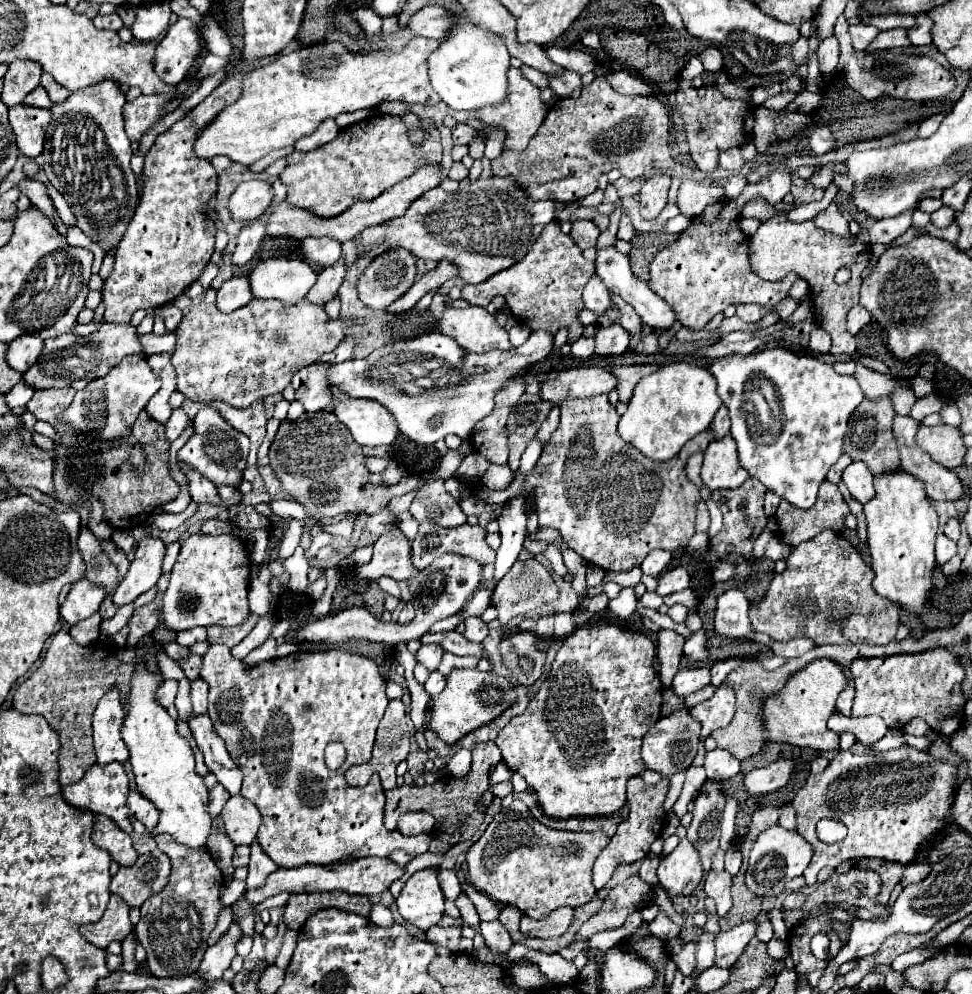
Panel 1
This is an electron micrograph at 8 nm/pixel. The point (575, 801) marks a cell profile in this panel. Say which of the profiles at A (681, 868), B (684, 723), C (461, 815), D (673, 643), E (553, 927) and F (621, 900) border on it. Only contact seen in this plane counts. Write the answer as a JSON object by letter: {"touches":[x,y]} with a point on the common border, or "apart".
{"A":"apart","B":{"touches":[641,744]},"C":{"touches":[499,750]},"D":{"touches":[658,678]},"E":"apart","F":"apart"}

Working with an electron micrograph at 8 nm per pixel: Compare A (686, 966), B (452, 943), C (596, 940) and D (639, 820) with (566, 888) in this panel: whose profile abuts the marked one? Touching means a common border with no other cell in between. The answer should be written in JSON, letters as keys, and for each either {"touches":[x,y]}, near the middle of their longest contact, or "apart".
{"A":"apart","B":"apart","C":"apart","D":{"touches":[593,865]}}

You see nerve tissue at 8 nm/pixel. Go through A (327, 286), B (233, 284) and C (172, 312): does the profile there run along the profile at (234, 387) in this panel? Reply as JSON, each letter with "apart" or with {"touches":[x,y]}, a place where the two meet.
{"A":{"touches":[314,303]},"B":{"touches":[235,309]},"C":{"touches":[179,321]}}

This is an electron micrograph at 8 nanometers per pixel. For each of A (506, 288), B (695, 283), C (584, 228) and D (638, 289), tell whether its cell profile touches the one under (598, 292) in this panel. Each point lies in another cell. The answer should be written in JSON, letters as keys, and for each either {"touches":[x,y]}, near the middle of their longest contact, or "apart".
{"A":{"touches":[583,289]},"B":"apart","C":"apart","D":{"touches":[602,281]}}

